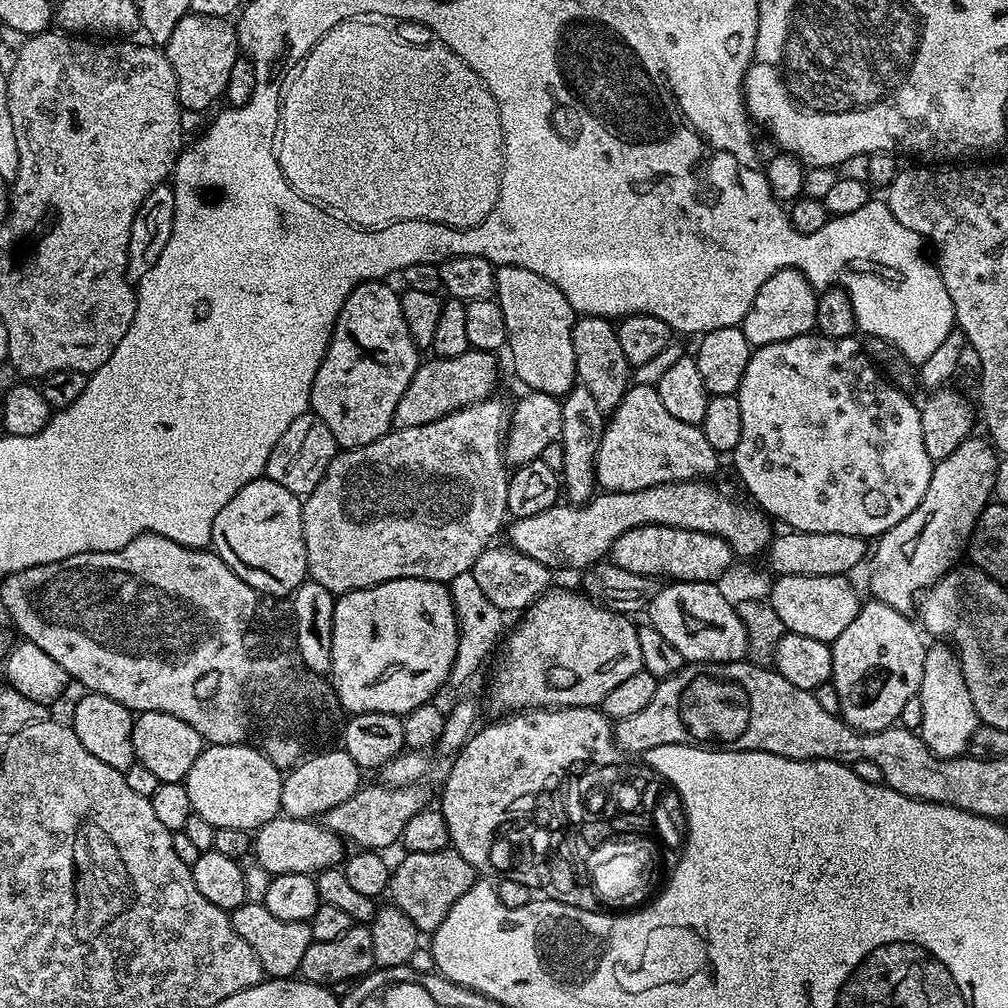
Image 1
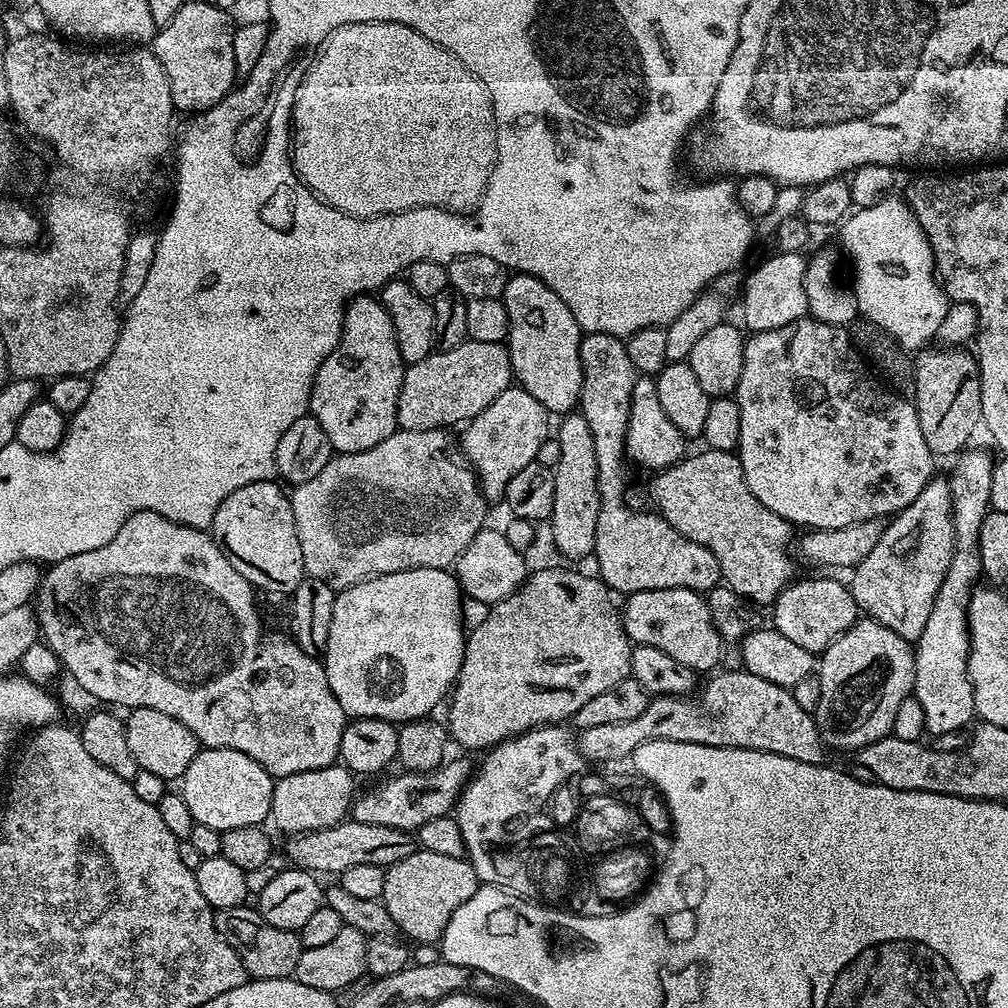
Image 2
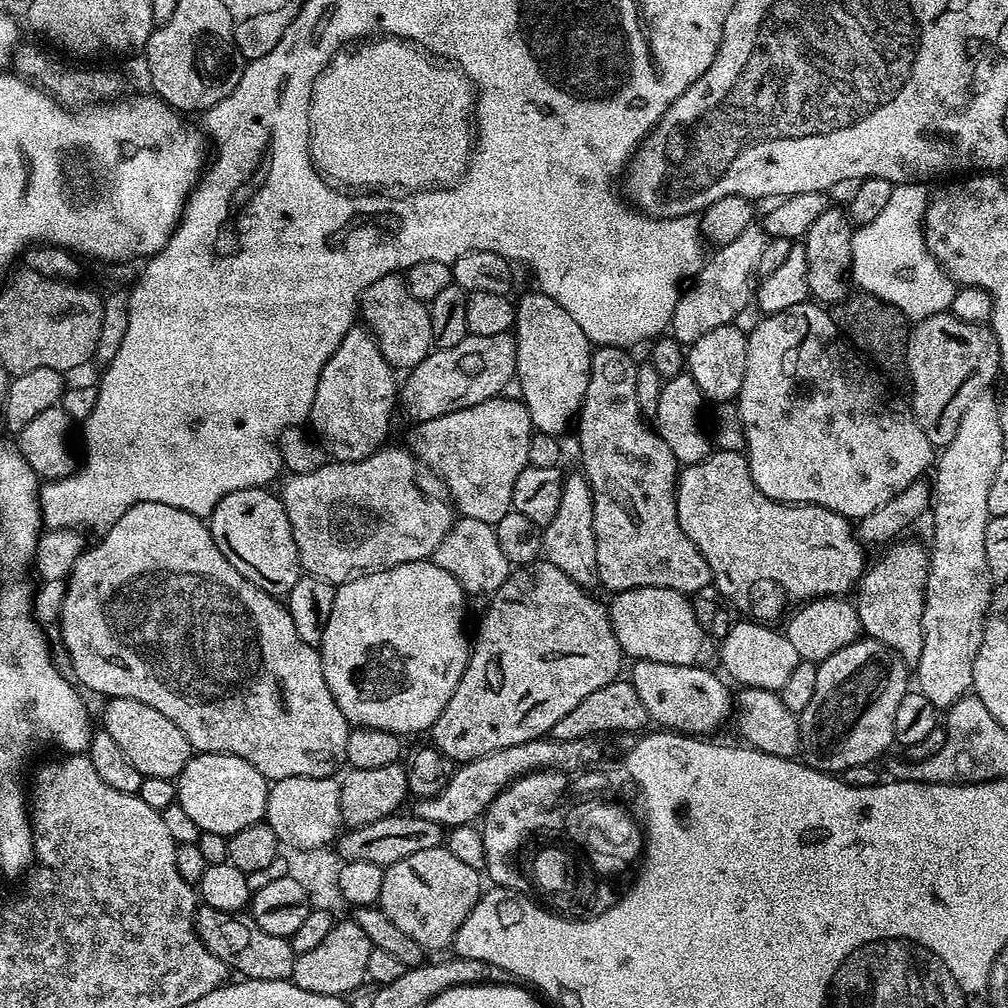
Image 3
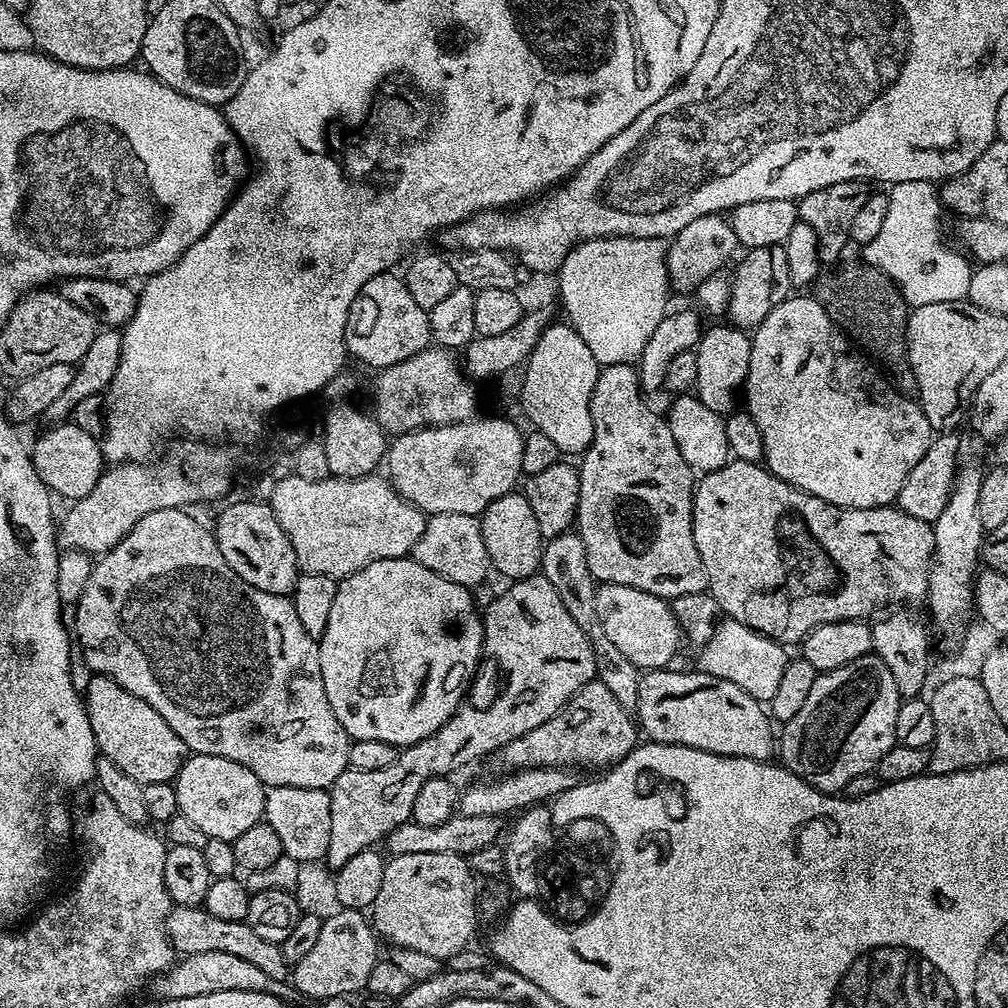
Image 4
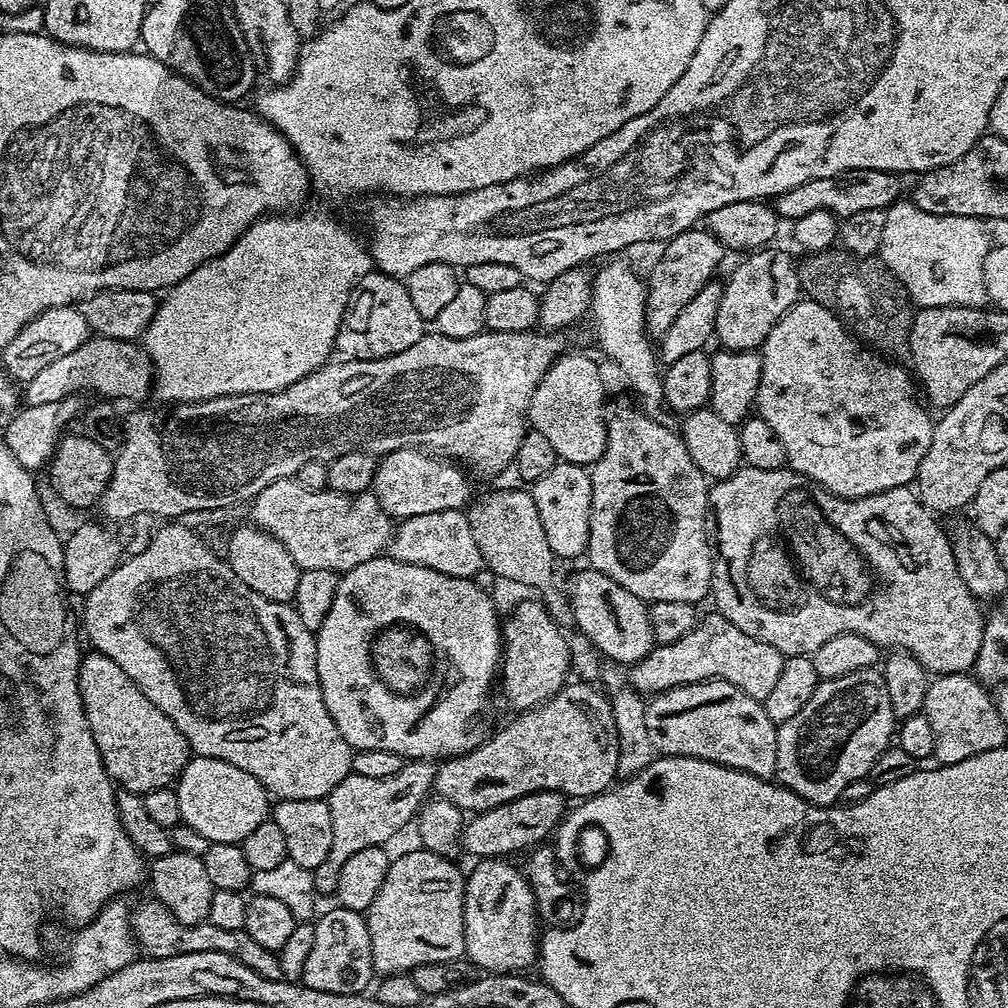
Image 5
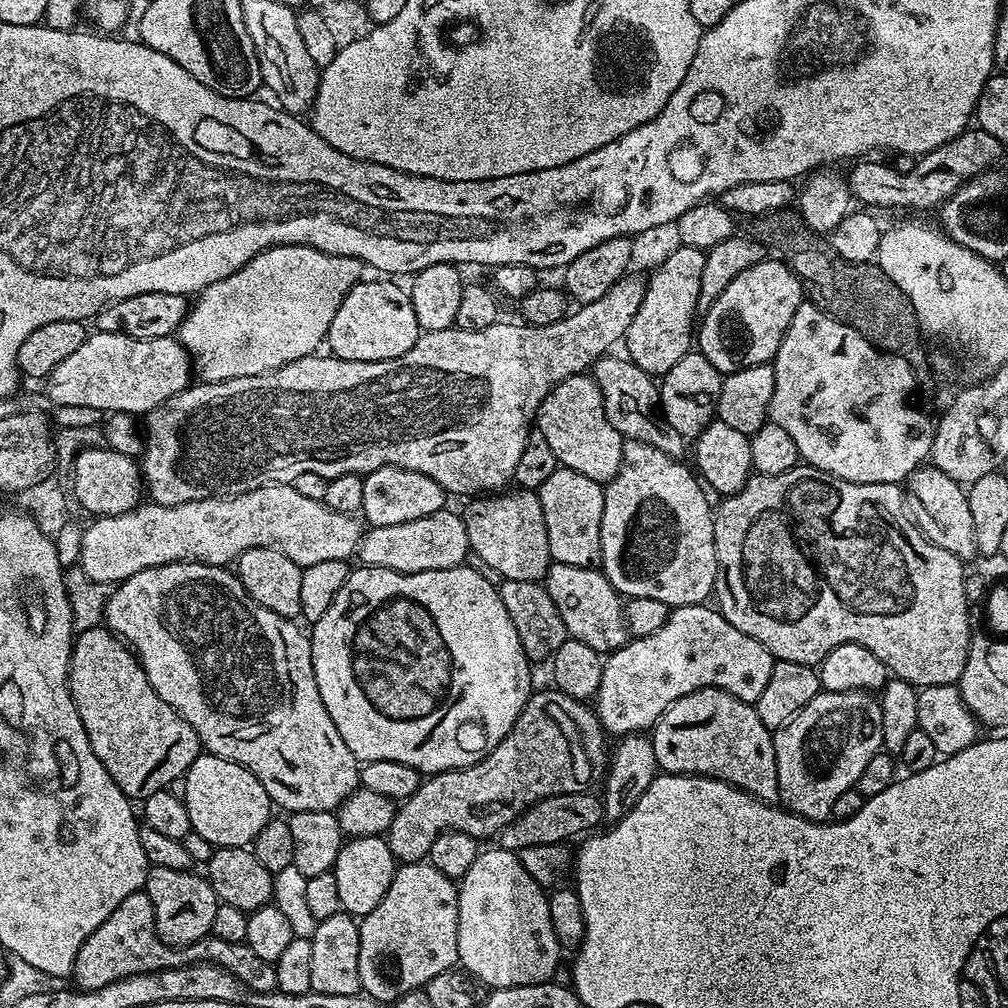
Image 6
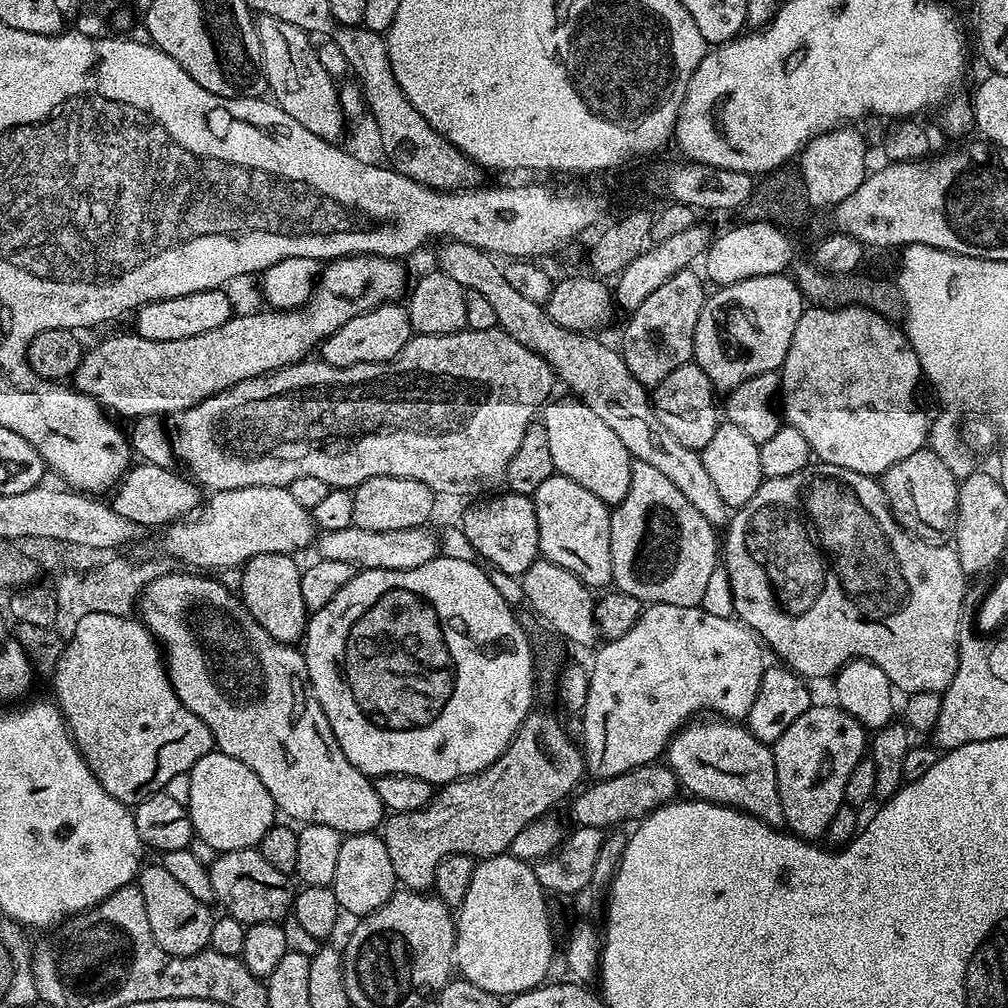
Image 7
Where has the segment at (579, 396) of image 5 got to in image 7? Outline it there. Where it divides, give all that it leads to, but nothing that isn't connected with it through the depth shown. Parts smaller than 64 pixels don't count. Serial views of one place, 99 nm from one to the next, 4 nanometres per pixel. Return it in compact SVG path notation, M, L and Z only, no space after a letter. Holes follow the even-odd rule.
M575 398L567 399L553 399L542 409L546 438L550 438L552 467L559 475L574 478L574 482L590 490L590 494L598 494L604 504L618 505L622 498L626 498L626 490L630 490L632 456L626 446L622 446L622 438L618 438L618 434L590 410L590 406Z

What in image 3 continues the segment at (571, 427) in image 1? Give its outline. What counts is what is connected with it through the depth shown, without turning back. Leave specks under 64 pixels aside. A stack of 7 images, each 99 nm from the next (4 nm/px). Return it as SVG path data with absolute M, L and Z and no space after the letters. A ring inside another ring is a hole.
M569 473L563 482L561 501L552 522L545 525L541 535L541 549L545 559L560 570L580 587L592 588L599 583L597 578L597 542L594 539L593 492L588 479L583 473Z

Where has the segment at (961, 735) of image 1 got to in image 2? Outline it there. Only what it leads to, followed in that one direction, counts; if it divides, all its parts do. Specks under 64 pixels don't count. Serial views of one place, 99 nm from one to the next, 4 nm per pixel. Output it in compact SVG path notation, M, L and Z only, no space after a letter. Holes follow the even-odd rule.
M972 446L961 451L955 457L954 462L956 465L952 468L950 483L956 549L950 558L950 570L946 570L946 578L942 578L942 586L934 598L934 610L930 610L930 619L926 621L926 630L922 630L922 638L914 641L916 653L914 694L918 698L918 702L922 702L922 711L926 714L926 732L929 737L949 733L959 728L967 729L976 716L972 679L968 677L968 655L972 645L972 639L968 633L968 603L982 576L980 555L978 554L978 532L982 530L982 518L986 518L986 514L990 510L990 474L994 460L993 457L988 457L982 449Z

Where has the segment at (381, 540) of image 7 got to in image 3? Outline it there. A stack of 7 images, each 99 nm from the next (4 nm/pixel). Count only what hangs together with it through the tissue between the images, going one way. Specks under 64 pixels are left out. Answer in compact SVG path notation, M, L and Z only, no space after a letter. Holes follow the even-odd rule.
M460 516L453 523L430 559L433 564L442 566L446 574L453 576L468 594L491 594L498 591L507 582L510 571L509 560L499 545L495 527L486 522L478 522L478 518L465 516Z

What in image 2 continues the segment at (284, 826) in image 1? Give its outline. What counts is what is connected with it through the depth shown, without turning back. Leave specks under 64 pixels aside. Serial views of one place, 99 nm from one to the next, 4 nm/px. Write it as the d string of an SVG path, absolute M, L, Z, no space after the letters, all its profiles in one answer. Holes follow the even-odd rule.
M345 818L329 828L293 835L289 840L292 840L288 844L288 856L292 859L289 861L313 874L339 874L350 870L350 866L378 866L386 870L391 864L402 862L402 858L418 848L413 833L394 830L390 826L370 826L351 818Z

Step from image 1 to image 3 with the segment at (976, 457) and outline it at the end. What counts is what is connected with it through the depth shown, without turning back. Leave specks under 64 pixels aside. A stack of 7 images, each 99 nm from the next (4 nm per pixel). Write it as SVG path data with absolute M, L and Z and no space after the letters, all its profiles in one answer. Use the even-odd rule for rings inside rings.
M897 539L889 543L883 549L884 552L876 561L865 567L864 575L861 576L858 587L854 592L856 605L856 618L859 627L865 637L877 640L886 645L898 658L902 658L905 664L915 666L918 658L922 658L922 610L924 609L924 591L928 581L928 558L929 549L924 548L916 540Z

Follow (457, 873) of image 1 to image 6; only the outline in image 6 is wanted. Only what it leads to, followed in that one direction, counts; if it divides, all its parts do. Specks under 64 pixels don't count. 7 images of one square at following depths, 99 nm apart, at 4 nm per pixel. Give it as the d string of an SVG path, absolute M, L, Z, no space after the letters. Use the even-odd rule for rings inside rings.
M417 862L414 864L401 863L397 867L394 878L390 882L390 890L386 890L386 898L382 898L382 902L378 902L378 906L374 906L374 910L370 910L370 914L366 914L360 921L360 945L358 946L358 978L363 995L373 996L376 1000L388 1006L398 998L402 998L402 994L410 994L410 990L418 990L423 988L425 984L430 982L430 978L435 978L438 974L442 974L446 970L457 967L458 964L458 920L459 920L459 894L457 892L457 881L453 877L442 874L442 870L438 870L433 864L427 862Z

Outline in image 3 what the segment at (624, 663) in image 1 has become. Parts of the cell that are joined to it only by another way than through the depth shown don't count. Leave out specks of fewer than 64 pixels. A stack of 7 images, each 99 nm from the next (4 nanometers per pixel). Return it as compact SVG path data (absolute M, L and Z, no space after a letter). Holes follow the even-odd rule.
M537 558L531 564L525 564L509 571L507 582L498 591L491 593L488 609L479 617L480 625L476 628L476 636L474 632L474 643L468 653L468 665L454 694L450 694L450 702L446 702L446 710L442 710L440 717L432 724L430 740L434 747L442 750L442 754L446 754L448 760L463 762L482 758L486 754L498 750L506 750L506 746L518 746L522 742L547 737L551 733L552 727L558 722L562 722L562 718L566 718L566 714L570 714L570 710L574 710L574 706L578 706L578 702L582 702L582 698L590 698L590 694L594 694L594 690L602 690L602 686L617 679L621 675L620 660L622 661L618 638L614 634L614 626L608 617L607 607L603 603L600 605L591 594L592 592L587 587L575 584L558 566L552 565L545 558Z

